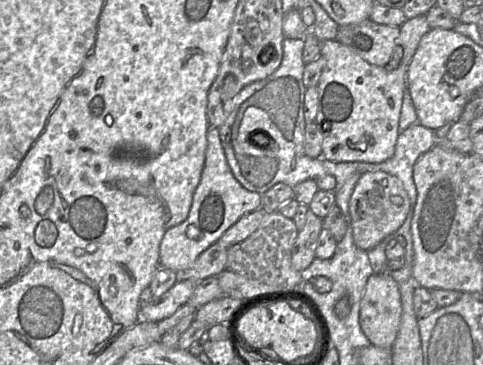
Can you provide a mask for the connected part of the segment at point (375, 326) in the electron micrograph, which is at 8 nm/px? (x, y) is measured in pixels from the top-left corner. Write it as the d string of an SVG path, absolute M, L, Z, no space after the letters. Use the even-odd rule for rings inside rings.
M387 272L373 273L360 301L359 323L374 346L392 349L402 315L399 284Z

